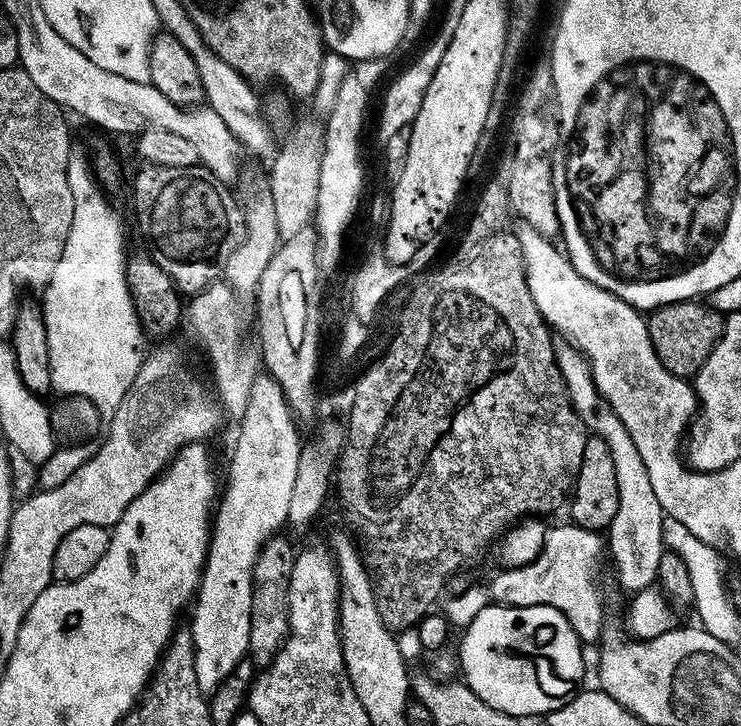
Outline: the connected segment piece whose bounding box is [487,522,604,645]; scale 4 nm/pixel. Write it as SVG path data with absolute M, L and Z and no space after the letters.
M568 522L565 523L565 528L552 528L547 529L544 537L544 548L536 555L536 558L530 561L528 564L524 564L520 568L504 568L500 570L500 573L493 578L492 584L487 585L489 597L495 603L498 604L509 604L512 608L518 606L550 606L554 610L558 610L566 619L570 622L570 626L574 630L574 634L581 640L585 645L592 644L600 636L600 631L604 628L604 604L600 601L600 588L596 585L596 567L600 564L600 546L602 550L602 536L600 532L589 532L586 528L577 528L575 524Z

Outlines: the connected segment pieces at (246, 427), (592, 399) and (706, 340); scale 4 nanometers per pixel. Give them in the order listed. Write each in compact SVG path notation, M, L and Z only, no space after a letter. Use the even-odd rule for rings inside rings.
M277 381L274 384L260 384L260 388L250 388L246 396L246 404L247 400L248 406L244 410L244 417L240 420L240 433L237 434L236 445L232 448L232 461L228 464L228 486L225 490L223 487L222 495L218 500L218 507L214 512L214 523L210 529L208 542L208 556L204 559L204 571L200 573L200 586L194 597L196 613L193 614L192 621L190 621L192 637L194 638L194 674L198 674L198 686L200 691L205 694L211 694L236 669L238 662L249 655L251 590L255 562L259 557L261 547L280 532L280 527L284 528L288 523L287 511L290 505L290 494L293 493L294 482L298 478L299 458L302 451L300 434L296 430L297 421L294 419L292 409L288 407L288 399L284 397L284 391Z
M572 344L559 345L556 352L556 361L562 370L564 381L571 402L584 420L593 435L600 436L610 446L613 455L614 474L617 475L618 511L614 521L607 529L606 546L617 570L616 576L621 586L635 594L653 585L659 577L661 554L666 550L664 542L664 511L655 497L650 476L646 471L645 463L638 452L628 428L617 413L610 409L595 410L602 402L602 395L593 376L592 365L587 356ZM609 535L609 538L608 538Z
M704 302L669 304L668 307L653 311L647 317L648 332L656 353L668 369L676 376L695 377L700 368L723 335L724 320L721 313L709 308Z

